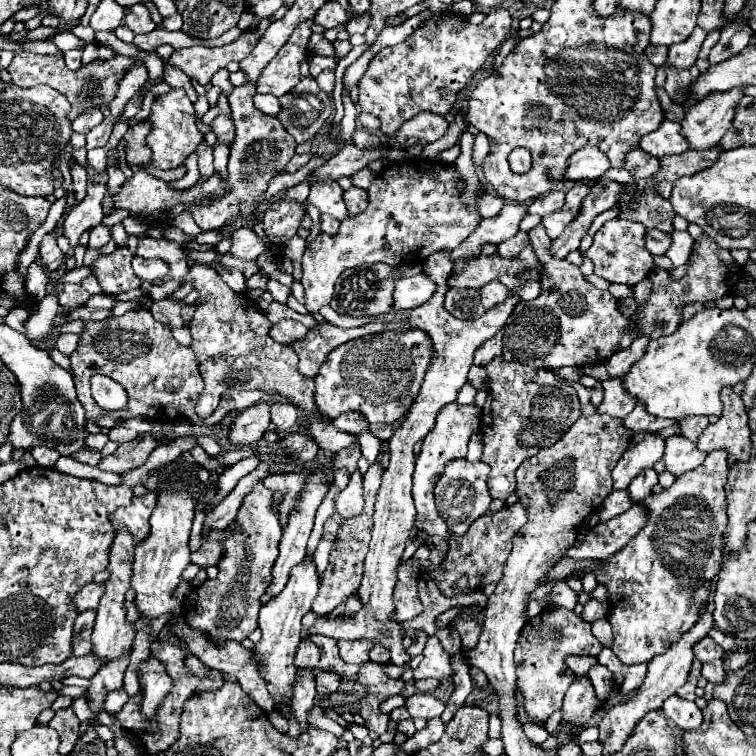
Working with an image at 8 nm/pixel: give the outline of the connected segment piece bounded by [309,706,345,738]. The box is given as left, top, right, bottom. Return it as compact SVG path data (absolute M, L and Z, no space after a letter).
M315 706L310 711L309 724L313 727L329 731L333 733L337 738L341 737L345 730L337 722L326 717L323 713L323 708L320 706Z

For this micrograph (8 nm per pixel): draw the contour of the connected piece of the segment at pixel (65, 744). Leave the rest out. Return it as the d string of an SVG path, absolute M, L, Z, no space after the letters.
M65 707L65 709L59 709L55 711L55 717L49 721L49 727L53 727L57 733L59 733L59 739L61 739L61 745L59 745L59 753L61 755L67 755L77 737L79 737L79 719L73 711L73 707Z

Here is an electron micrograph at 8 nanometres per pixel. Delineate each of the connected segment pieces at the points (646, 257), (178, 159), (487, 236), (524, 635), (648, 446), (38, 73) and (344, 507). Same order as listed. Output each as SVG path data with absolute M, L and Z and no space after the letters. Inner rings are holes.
M619 217L607 221L593 235L593 245L585 251L585 255L595 265L595 275L607 279L609 283L625 283L625 285L637 285L641 279L645 279L649 271L655 267L653 255L645 249L645 243L643 243L645 231L647 227L643 227L637 221L627 221Z
M171 87L169 93L159 95L153 101L147 123L151 125L151 131L145 139L145 143L153 155L151 155L151 163L147 163L145 169L147 167L149 169L175 169L175 167L179 167L185 161L185 157L191 155L203 139L201 131L195 125L193 103L189 101L189 97L185 95L185 91L181 87Z
M507 203L499 215L491 219L483 219L479 227L455 249L451 251L451 261L479 255L483 243L501 243L505 239L511 239L515 231L519 231L519 223L527 213L527 205L523 203Z
M549 605L543 615L537 615L525 623L515 649L517 691L523 695L523 709L527 717L537 725L543 725L551 713L561 709L563 697L575 681L573 671L567 667L567 657L599 655L603 649L599 639L591 633L591 623L583 621L571 609Z
M659 433L633 435L631 445L623 453L612 471L613 487L625 489L639 471L653 467L663 455L665 439L659 439ZM623 475L623 478L621 478Z
M21 51L13 57L11 65L7 67L9 69L9 75L11 75L11 81L19 87L33 87L37 83L47 83L49 87L57 89L59 93L63 93L69 103L71 103L71 111L69 111L69 119L77 119L77 115L81 115L83 111L91 111L95 107L103 107L115 99L117 95L117 89L119 89L119 83L121 79L135 67L135 65L141 65L143 61L135 59L135 57L127 57L127 55L113 55L111 59L107 61L91 61L87 65L81 65L79 71L71 71L67 65L65 65L65 59L63 59L63 53L57 53L57 55L39 55L39 53L31 53L31 51Z
M355 469L355 473L349 479L349 485L339 493L335 499L337 513L341 517L355 517L363 511L363 473Z

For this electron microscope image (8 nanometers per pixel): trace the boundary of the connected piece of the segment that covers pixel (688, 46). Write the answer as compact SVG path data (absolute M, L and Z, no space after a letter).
M695 27L695 31L691 33L691 37L687 41L669 47L669 55L667 55L667 61L665 61L663 67L665 69L667 67L675 67L675 69L693 67L695 61L697 61L697 53L701 49L701 43L705 41L705 37L707 37L707 33L701 27Z

